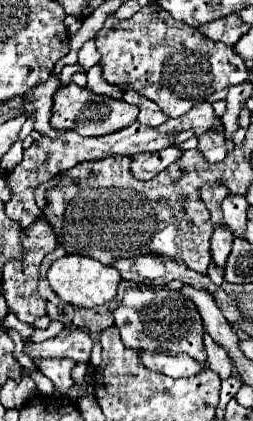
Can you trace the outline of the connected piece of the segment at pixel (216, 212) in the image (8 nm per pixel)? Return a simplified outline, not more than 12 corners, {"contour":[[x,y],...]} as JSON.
{"contour":[[223,183],[205,185],[201,201],[211,211],[215,227],[223,225],[221,201],[227,195]]}

